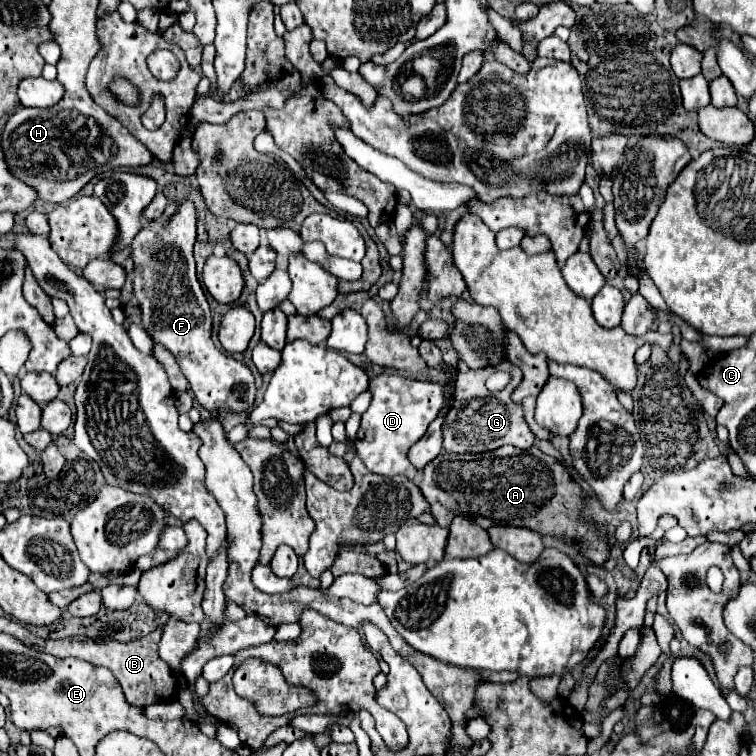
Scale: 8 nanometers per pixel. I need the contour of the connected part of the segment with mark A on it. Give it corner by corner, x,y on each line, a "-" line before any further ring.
503,445
491,453
457,455
443,451
423,469
419,489
431,505
431,515
439,525
451,523
455,515
465,515
483,529
493,525
515,525
541,535
563,535
567,541
575,541
575,547
595,563
603,563
609,557
605,539
573,515
581,509
581,487
555,457
541,453
537,447
517,449
513,445

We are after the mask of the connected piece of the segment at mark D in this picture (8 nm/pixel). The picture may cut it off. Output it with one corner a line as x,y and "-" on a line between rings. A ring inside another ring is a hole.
387,373
375,375
369,381
373,399
369,409
363,413
355,439
357,453
369,471
379,475
405,475
409,479
415,479
417,469
409,463
407,449
425,435
429,423
437,419
441,409
451,405
451,399
445,397
447,387
451,387
451,383
403,379
399,375

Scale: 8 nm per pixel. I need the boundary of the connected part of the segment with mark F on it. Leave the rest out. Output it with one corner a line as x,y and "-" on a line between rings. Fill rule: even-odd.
183,199
177,211
163,223
143,219
143,231
131,243
131,259
137,271
133,293
141,309
143,329
155,343
173,353
199,405
207,411
247,411
255,401
251,369
221,353
211,339
213,317
195,273
195,223
195,203
189,199

